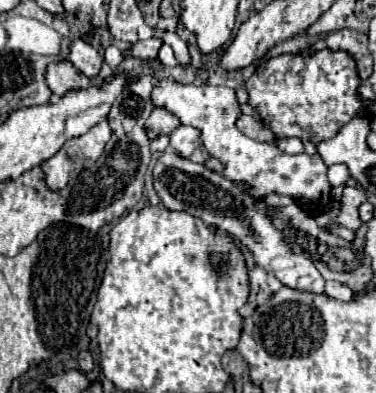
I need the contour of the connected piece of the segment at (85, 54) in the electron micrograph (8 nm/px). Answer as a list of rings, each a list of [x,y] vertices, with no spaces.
[[[74,39],[70,43],[68,61],[78,71],[82,71],[86,77],[96,77],[100,71],[100,65],[102,65],[102,57],[98,55],[98,51],[92,45],[88,45],[84,39]]]

